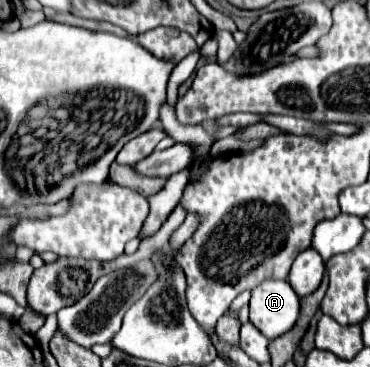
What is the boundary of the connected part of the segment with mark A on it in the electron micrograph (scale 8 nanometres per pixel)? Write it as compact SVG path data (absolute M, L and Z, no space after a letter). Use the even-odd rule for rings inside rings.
M264 280L252 288L250 322L268 338L286 334L298 320L300 298L288 280Z

